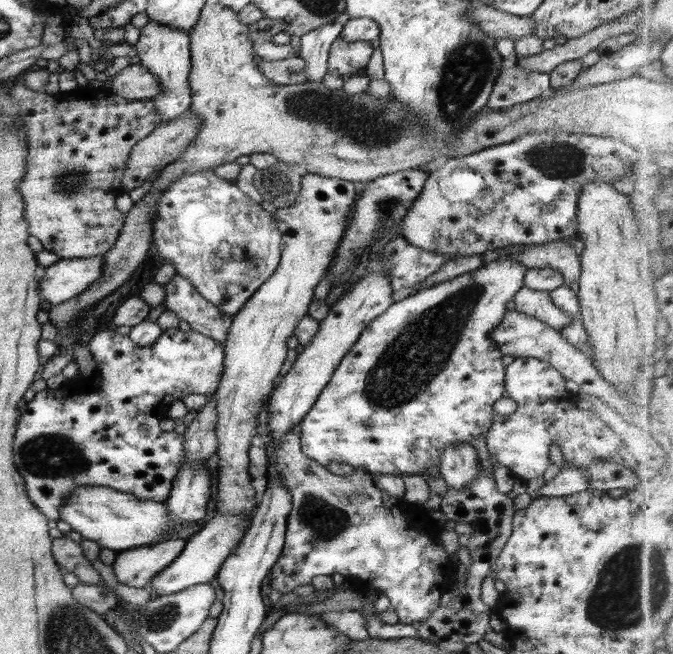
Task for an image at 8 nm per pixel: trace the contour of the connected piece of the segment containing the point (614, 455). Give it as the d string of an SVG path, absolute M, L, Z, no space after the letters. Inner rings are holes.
M515 358L505 366L505 391L518 408L510 416L495 414L492 428L485 435L490 455L508 468L512 476L526 482L544 475L552 443L558 444L569 467L581 469L594 460L601 460L634 468L636 462L618 434L614 436L592 410L572 408L577 396L566 390L566 381L558 369L538 358Z

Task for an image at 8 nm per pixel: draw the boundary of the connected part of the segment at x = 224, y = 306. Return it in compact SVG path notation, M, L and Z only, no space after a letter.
M202 170L202 172L192 172L180 176L176 182L172 182L169 188L160 196L160 200L156 202L156 214L154 214L154 222L152 222L152 247L158 249L160 257L164 258L164 263L172 262L175 272L188 279L192 286L214 306L220 308L222 312L226 312L228 316L236 316L246 301L264 284L274 271L278 268L281 252L282 252L282 232L276 226L275 214L266 211L261 204L254 202L252 198L245 196L236 186L236 180L227 180L216 175L213 170Z

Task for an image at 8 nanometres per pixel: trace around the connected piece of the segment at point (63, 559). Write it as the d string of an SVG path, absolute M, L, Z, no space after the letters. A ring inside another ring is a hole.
M68 534L53 539L52 554L58 566L66 572L74 572L80 583L100 585L102 576L94 569L92 563L84 556L80 543L72 540Z

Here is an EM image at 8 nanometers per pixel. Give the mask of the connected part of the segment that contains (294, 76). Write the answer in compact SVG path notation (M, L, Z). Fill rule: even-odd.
M292 57L285 60L260 61L258 66L262 74L274 84L282 86L306 82L306 63L302 58Z

